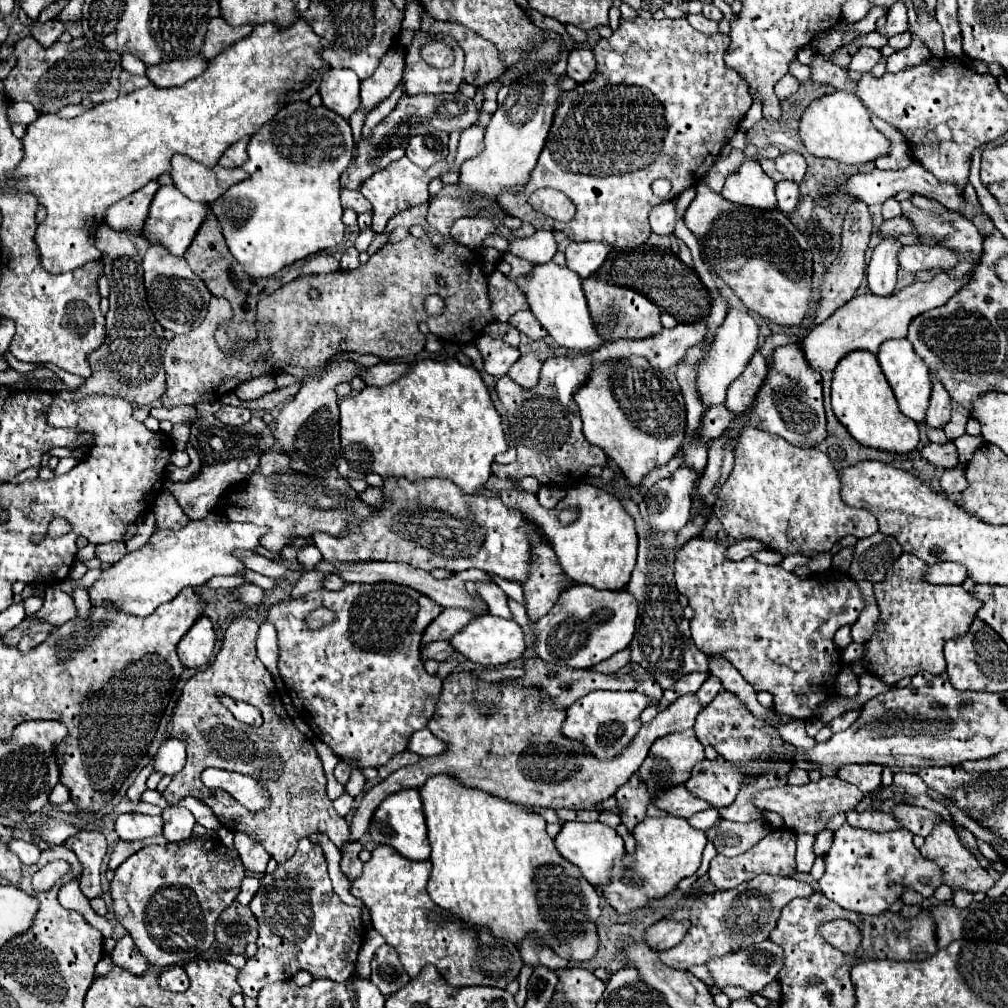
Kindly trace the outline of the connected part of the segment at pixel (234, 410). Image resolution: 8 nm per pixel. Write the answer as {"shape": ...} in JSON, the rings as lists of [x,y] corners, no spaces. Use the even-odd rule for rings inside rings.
{"shape":[[[223,405],[223,407],[215,413],[215,417],[217,417],[221,423],[225,423],[227,427],[239,427],[239,425],[244,425],[251,419],[252,413],[245,407]]]}

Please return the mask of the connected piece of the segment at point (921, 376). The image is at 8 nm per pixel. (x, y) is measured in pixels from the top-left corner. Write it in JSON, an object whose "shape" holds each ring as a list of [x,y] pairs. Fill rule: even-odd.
{"shape":[[[891,339],[881,345],[877,359],[879,359],[879,365],[881,365],[895,397],[897,397],[901,413],[905,417],[913,419],[915,423],[923,423],[925,413],[927,413],[929,395],[931,395],[931,377],[929,377],[929,369],[923,363],[923,359],[919,359],[919,355],[913,351],[913,345],[907,339]]]}

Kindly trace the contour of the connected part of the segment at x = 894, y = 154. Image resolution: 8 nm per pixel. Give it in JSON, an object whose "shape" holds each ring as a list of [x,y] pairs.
{"shape":[[[871,113],[871,121],[873,121],[873,125],[881,133],[885,133],[889,137],[889,143],[891,143],[889,153],[883,155],[881,159],[875,159],[877,169],[891,169],[893,171],[893,169],[905,169],[905,167],[909,167],[913,159],[911,159],[911,149],[909,149],[905,137],[895,127],[891,127],[889,123],[885,123],[883,119],[879,119],[873,113]]]}

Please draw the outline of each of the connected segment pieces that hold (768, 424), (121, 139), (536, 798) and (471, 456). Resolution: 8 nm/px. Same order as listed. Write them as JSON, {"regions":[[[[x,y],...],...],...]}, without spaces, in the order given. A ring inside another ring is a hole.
{"regions":[[[[785,345],[775,351],[773,367],[757,395],[755,407],[747,415],[749,425],[757,427],[763,423],[763,431],[775,433],[797,447],[815,447],[827,437],[827,419],[823,411],[821,375],[811,371],[803,359],[799,345]]],[[[299,19],[293,27],[283,29],[283,31],[277,29],[277,27],[273,27],[271,23],[267,23],[267,25],[255,25],[255,29],[253,29],[253,33],[251,33],[249,37],[245,37],[245,39],[233,43],[231,47],[223,49],[215,59],[209,59],[209,67],[205,69],[205,73],[199,75],[199,77],[195,77],[195,79],[191,79],[191,81],[187,81],[187,83],[181,85],[181,87],[175,87],[175,89],[157,89],[157,87],[153,87],[153,85],[147,85],[147,87],[137,89],[137,91],[133,91],[133,93],[129,93],[129,95],[119,95],[119,97],[113,99],[113,101],[99,103],[99,105],[95,105],[93,109],[89,109],[89,111],[85,111],[83,115],[73,117],[73,119],[63,119],[63,117],[57,117],[57,115],[53,115],[53,113],[51,113],[51,115],[39,115],[39,117],[27,127],[27,131],[25,131],[25,135],[23,135],[23,139],[21,139],[21,143],[23,143],[23,159],[19,161],[19,165],[15,167],[15,171],[11,173],[11,179],[15,181],[15,183],[11,183],[11,187],[13,187],[15,191],[23,191],[23,193],[35,195],[37,201],[39,201],[39,205],[43,205],[43,207],[47,209],[45,221],[43,221],[41,225],[37,225],[37,231],[35,231],[35,243],[37,243],[37,247],[39,247],[39,251],[41,251],[41,257],[43,257],[41,263],[43,263],[43,267],[45,267],[49,273],[67,273],[67,271],[73,271],[73,269],[77,269],[77,267],[83,267],[83,265],[89,263],[89,261],[101,259],[101,251],[95,247],[95,233],[97,233],[97,229],[105,223],[105,213],[107,213],[107,207],[109,207],[109,205],[113,205],[113,203],[121,201],[123,197],[131,195],[133,191],[137,191],[137,189],[143,187],[145,183],[157,181],[163,173],[169,173],[169,171],[171,171],[171,157],[173,157],[175,153],[187,155],[187,157],[191,157],[191,159],[203,163],[205,167],[215,167],[217,161],[219,161],[219,157],[225,153],[225,149],[227,149],[229,145],[233,145],[235,141],[239,141],[239,139],[243,139],[243,137],[255,135],[267,121],[271,121],[271,119],[275,117],[275,113],[285,105],[285,95],[287,95],[287,93],[291,93],[291,91],[301,91],[303,87],[307,87],[307,85],[315,79],[313,73],[319,71],[319,67],[329,67],[323,59],[319,59],[319,57],[321,57],[321,51],[327,49],[327,45],[329,45],[329,41],[323,39],[323,37],[317,37],[317,35],[313,33],[313,29],[311,29],[311,23],[305,21],[305,19]]],[[[533,657],[533,659],[525,659],[523,661],[523,669],[525,669],[525,675],[517,677],[513,683],[509,679],[501,681],[501,683],[487,683],[487,681],[481,681],[477,679],[471,671],[461,671],[461,673],[453,673],[453,675],[447,675],[443,679],[443,689],[441,689],[441,695],[439,695],[439,701],[437,701],[437,709],[431,717],[431,733],[439,739],[443,739],[445,743],[449,743],[449,749],[443,753],[443,755],[437,755],[437,757],[425,757],[421,759],[417,765],[407,765],[407,767],[401,767],[399,771],[391,773],[385,781],[373,785],[369,789],[369,793],[365,793],[365,797],[361,799],[359,807],[355,809],[353,813],[353,819],[351,819],[351,833],[349,833],[349,843],[355,843],[359,841],[367,829],[369,829],[369,823],[371,823],[371,817],[375,813],[375,809],[381,805],[381,801],[387,797],[387,795],[393,795],[401,789],[413,789],[413,787],[423,787],[423,783],[433,777],[433,775],[451,775],[453,779],[457,779],[461,785],[465,787],[477,787],[481,791],[487,791],[491,795],[497,795],[501,799],[509,799],[513,803],[519,803],[519,805],[537,805],[537,807],[553,807],[553,809],[559,809],[559,807],[567,807],[567,809],[593,809],[597,807],[599,803],[603,803],[605,799],[609,799],[611,795],[615,795],[615,791],[627,783],[627,779],[641,767],[641,763],[645,761],[647,753],[649,753],[649,747],[653,745],[653,741],[657,741],[659,737],[667,735],[667,733],[673,733],[673,731],[683,731],[683,729],[691,729],[693,723],[695,723],[695,717],[699,715],[699,711],[703,709],[697,695],[683,695],[679,697],[675,703],[671,703],[667,709],[659,711],[657,717],[651,721],[651,723],[645,723],[641,725],[637,737],[633,739],[633,743],[621,753],[617,755],[613,761],[599,761],[599,759],[593,759],[591,753],[581,745],[581,743],[575,743],[575,741],[567,741],[561,733],[561,723],[563,723],[563,717],[565,717],[565,711],[569,705],[573,705],[577,699],[585,697],[587,693],[591,691],[597,691],[597,689],[605,689],[605,691],[635,691],[637,683],[639,683],[639,677],[635,675],[603,675],[603,673],[597,673],[593,669],[573,669],[573,667],[557,667],[557,665],[551,665],[551,663],[545,663],[543,659],[539,657]],[[481,703],[493,703],[495,705],[495,715],[493,713],[493,707],[491,705],[483,705],[481,713],[477,705]]],[[[455,357],[419,359],[411,363],[409,373],[385,387],[365,387],[357,395],[349,395],[339,403],[341,411],[341,477],[365,479],[367,473],[381,477],[405,477],[411,481],[425,477],[441,477],[457,483],[465,493],[473,493],[485,485],[491,475],[491,463],[497,453],[507,451],[501,415],[477,369],[461,365]]]]}

